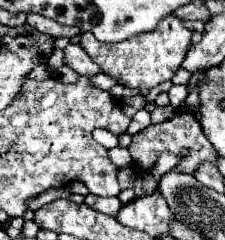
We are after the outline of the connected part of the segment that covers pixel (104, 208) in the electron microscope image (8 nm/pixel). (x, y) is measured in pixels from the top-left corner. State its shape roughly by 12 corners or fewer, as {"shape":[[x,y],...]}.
{"shape":[[85,196],[97,212],[115,216],[123,206],[117,198]]}

